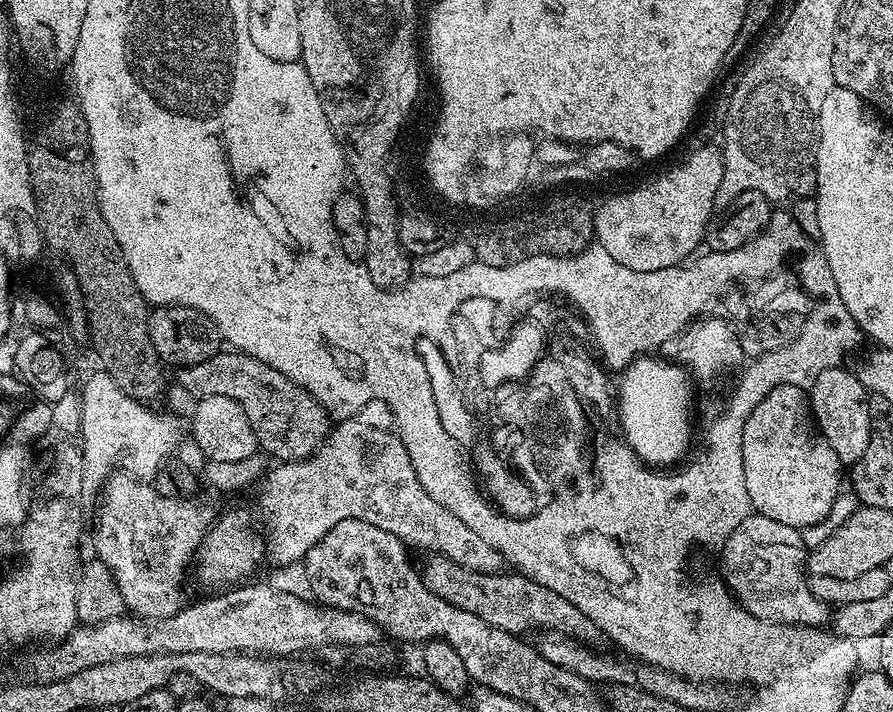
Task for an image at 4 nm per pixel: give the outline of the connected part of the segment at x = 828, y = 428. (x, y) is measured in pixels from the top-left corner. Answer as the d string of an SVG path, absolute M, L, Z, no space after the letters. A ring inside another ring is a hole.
M843 367L822 370L822 374L815 376L807 397L812 409L812 419L820 429L820 435L826 438L826 442L830 442L830 450L838 454L841 465L851 466L858 462L858 458L862 458L870 442L870 414L868 413L870 393L862 386L855 371L848 369L847 372Z

